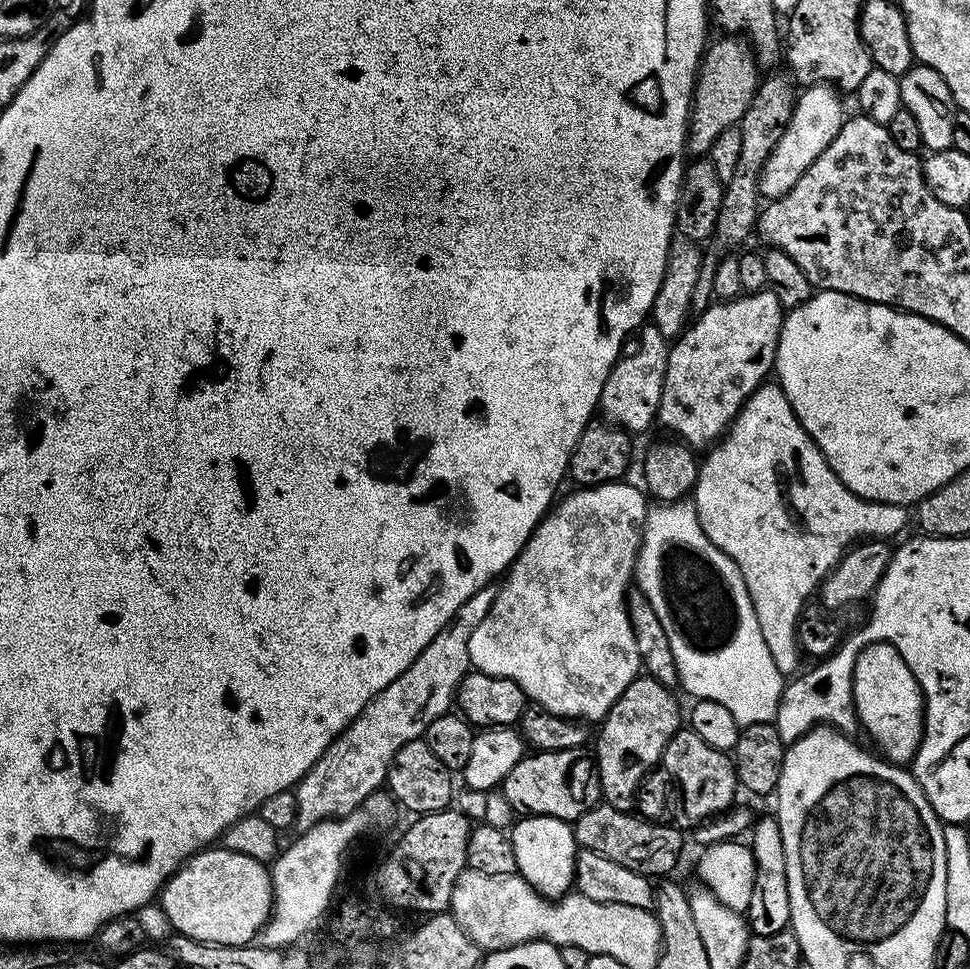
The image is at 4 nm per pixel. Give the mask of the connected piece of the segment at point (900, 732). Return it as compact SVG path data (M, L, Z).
M880 641L864 647L855 660L850 698L857 721L880 744L881 753L901 766L911 763L924 736L924 695L898 650Z

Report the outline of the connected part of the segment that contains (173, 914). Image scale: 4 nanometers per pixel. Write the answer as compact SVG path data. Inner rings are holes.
M209 846L203 852L181 864L160 889L158 904L164 907L164 916L181 936L199 940L201 944L229 944L243 948L251 945L264 931L272 915L272 877L269 869L246 854L234 854L223 846Z

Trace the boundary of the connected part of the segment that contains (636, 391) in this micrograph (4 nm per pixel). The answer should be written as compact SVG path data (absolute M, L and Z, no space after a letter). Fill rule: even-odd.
M651 322L645 323L639 329L639 336L640 348L634 349L632 353L629 351L621 355L616 365L610 370L606 378L606 386L602 386L598 405L599 411L611 423L617 424L629 434L646 431L657 419L670 347L669 341Z

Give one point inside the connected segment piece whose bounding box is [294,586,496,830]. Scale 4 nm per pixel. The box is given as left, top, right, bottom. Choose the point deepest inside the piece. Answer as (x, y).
(356, 764)

